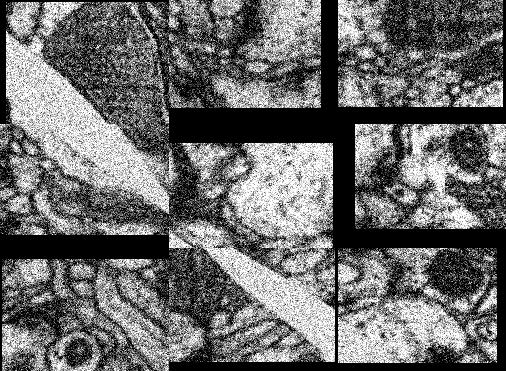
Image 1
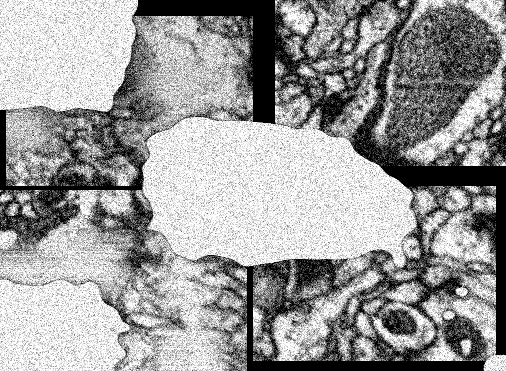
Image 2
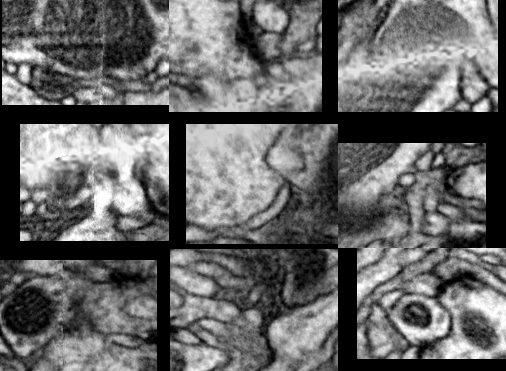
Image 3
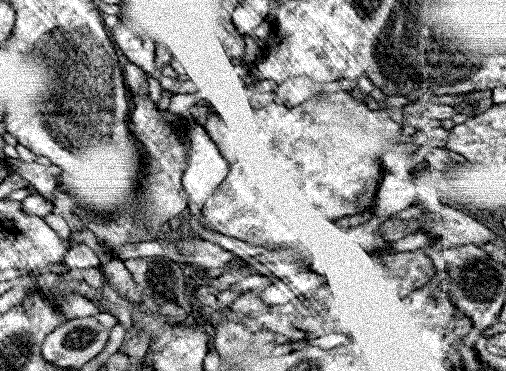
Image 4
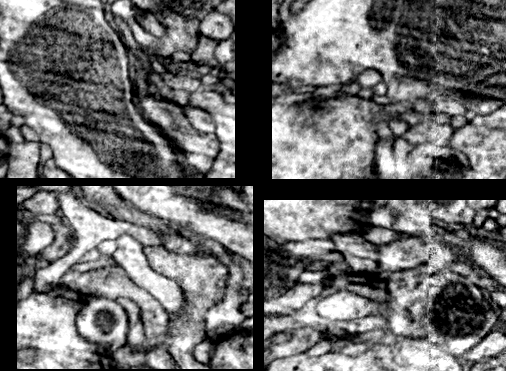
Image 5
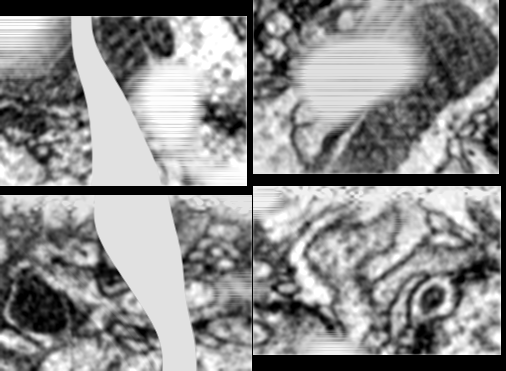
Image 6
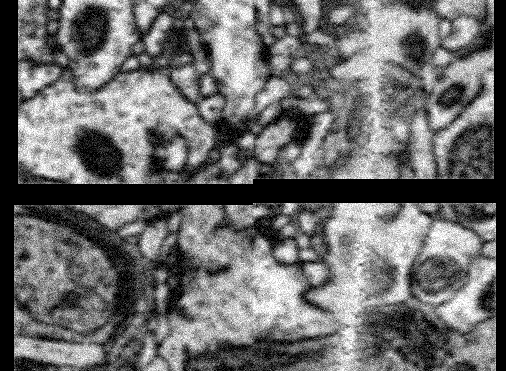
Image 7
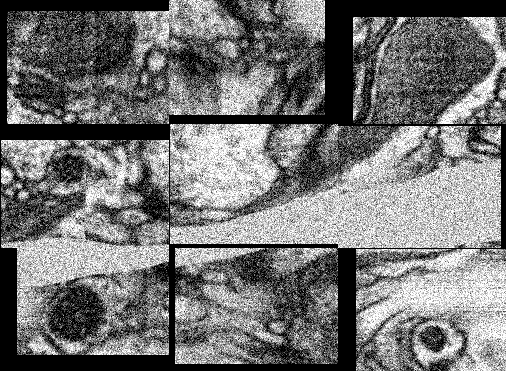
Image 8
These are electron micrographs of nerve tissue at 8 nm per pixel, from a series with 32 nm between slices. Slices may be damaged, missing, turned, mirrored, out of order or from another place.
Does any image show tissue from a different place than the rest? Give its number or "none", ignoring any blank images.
7

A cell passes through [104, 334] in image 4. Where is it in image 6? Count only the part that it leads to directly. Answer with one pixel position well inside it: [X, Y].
[434, 298]

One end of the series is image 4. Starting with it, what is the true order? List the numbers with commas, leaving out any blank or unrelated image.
4, 2, 3, 1, 8, 5, 6

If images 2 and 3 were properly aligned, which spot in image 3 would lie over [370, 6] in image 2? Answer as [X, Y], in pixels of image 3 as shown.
[351, 3]

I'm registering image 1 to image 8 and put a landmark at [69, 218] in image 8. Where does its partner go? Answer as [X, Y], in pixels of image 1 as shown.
[459, 207]

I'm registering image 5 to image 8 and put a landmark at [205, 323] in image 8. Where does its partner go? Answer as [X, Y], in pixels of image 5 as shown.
[319, 322]

